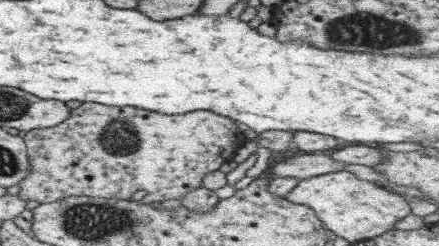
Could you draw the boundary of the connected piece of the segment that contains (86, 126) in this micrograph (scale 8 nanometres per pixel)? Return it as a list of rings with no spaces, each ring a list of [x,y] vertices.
[[[80,104],[76,110],[71,110],[68,118],[57,126],[26,131],[23,142],[29,160],[29,174],[17,185],[19,191],[16,195],[25,201],[36,200],[39,204],[54,202],[71,196],[124,200],[138,198],[138,203],[144,204],[162,202],[170,198],[182,199],[186,193],[201,187],[201,181],[207,173],[216,171],[221,164],[230,159],[238,148],[236,138],[240,138],[240,133],[241,131],[236,127],[236,121],[224,116],[216,116],[212,112],[186,112],[186,114],[178,114],[178,116],[164,116],[164,114],[158,114],[158,112],[144,112],[140,108],[112,108],[112,106],[102,106],[102,104]]]

